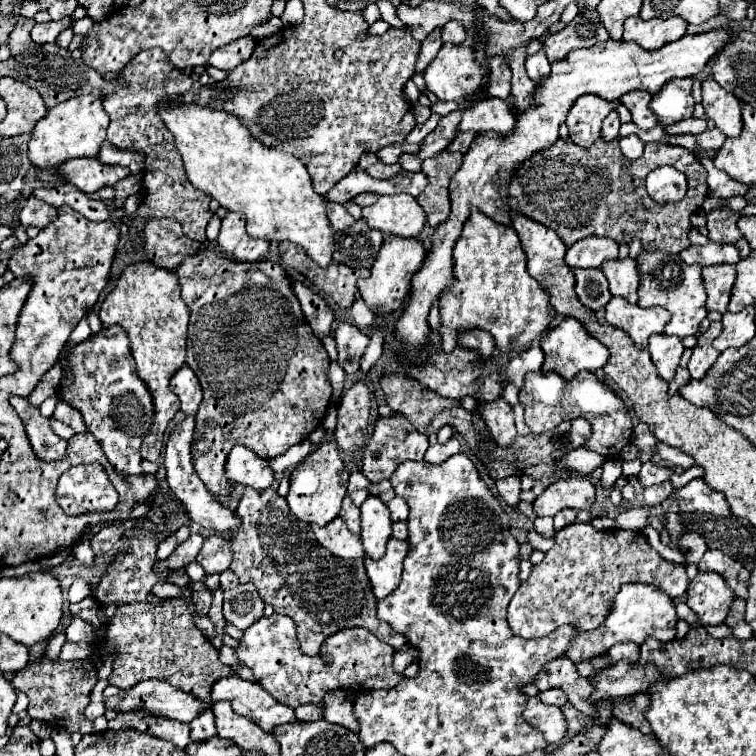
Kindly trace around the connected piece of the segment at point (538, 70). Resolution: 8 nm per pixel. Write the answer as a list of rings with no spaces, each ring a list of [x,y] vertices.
[[[543,51],[531,55],[527,61],[525,61],[525,67],[527,67],[527,75],[529,79],[537,85],[541,79],[545,79],[545,75],[549,75],[549,61],[545,57]]]

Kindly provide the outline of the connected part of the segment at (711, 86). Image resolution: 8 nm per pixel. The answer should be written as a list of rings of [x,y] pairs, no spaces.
[[[705,79],[701,85],[703,91],[703,101],[701,105],[705,107],[705,115],[715,121],[715,125],[727,135],[727,137],[737,137],[743,129],[741,123],[741,109],[739,109],[739,99],[725,91],[717,81]]]

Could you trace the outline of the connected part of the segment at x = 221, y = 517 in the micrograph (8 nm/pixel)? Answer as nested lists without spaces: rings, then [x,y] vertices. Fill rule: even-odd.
[[[185,417],[183,423],[179,423],[179,425],[173,427],[173,431],[171,431],[169,439],[167,439],[167,445],[165,445],[165,469],[167,469],[169,489],[183,503],[183,507],[187,509],[191,521],[195,521],[197,525],[201,525],[205,529],[213,529],[215,533],[237,531],[237,527],[241,525],[241,521],[237,519],[235,511],[231,511],[229,507],[223,507],[219,501],[215,501],[213,495],[201,483],[199,475],[193,471],[193,465],[191,465],[193,427],[195,427],[195,419],[193,417]]]

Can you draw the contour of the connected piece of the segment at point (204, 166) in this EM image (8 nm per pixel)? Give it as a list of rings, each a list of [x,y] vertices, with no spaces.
[[[165,99],[161,103],[161,117],[167,129],[175,137],[175,145],[183,157],[189,183],[197,187],[199,191],[205,191],[207,195],[211,195],[227,211],[241,211],[247,217],[247,233],[251,237],[275,241],[275,243],[281,243],[281,241],[297,243],[321,267],[327,267],[327,263],[333,261],[335,231],[333,227],[329,227],[327,199],[315,193],[307,167],[297,157],[283,151],[271,151],[269,147],[257,143],[249,135],[245,125],[237,117],[225,111],[213,111],[199,105],[173,105],[171,101]]]

